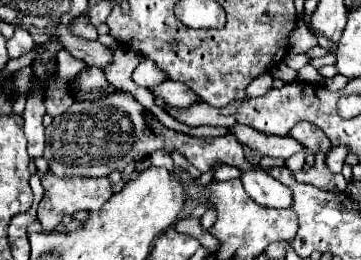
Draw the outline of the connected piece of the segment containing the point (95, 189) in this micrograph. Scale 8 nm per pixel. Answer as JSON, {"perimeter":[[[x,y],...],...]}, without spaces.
{"perimeter":[[[51,171],[41,175],[41,183],[45,189],[45,195],[37,207],[37,221],[45,231],[55,229],[63,217],[73,215],[75,211],[97,211],[101,209],[111,197],[113,197],[113,185],[109,177],[73,177],[73,179],[63,179],[53,175]]]}

